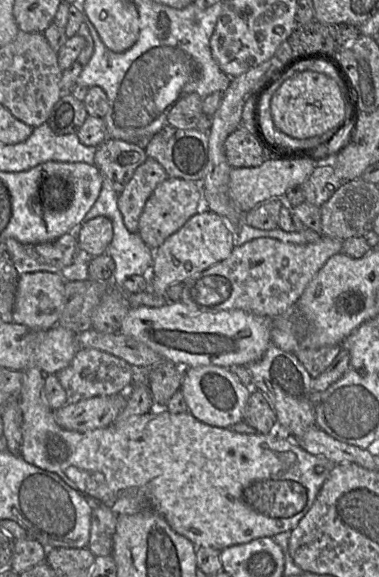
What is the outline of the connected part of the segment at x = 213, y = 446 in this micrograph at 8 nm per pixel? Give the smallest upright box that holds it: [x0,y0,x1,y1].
[20,367,335,551]

